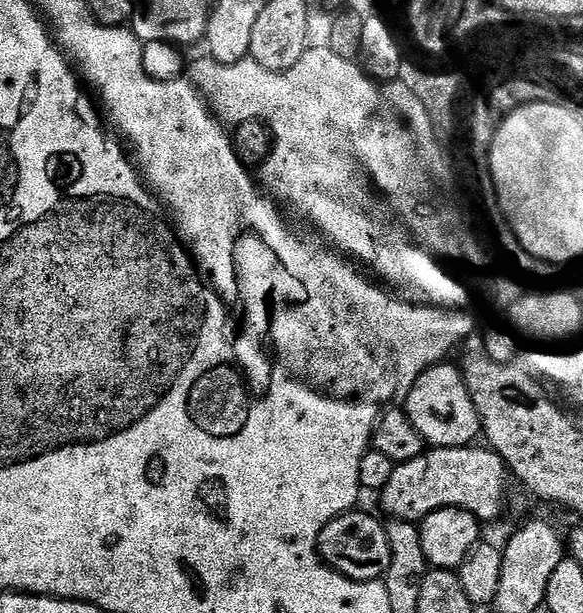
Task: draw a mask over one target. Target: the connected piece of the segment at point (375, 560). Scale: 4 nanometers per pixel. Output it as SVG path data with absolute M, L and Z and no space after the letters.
M357 512L339 515L323 527L317 536L317 556L329 568L352 581L376 581L384 578L387 567L391 567L391 545L387 543L387 531L380 516Z

